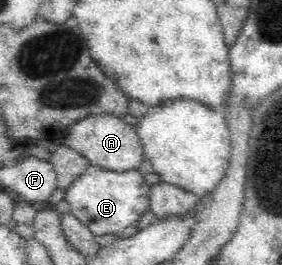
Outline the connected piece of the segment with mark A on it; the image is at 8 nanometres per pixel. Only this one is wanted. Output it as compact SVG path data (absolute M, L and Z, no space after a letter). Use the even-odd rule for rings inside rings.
M91 115L79 119L66 130L63 144L80 152L91 165L106 171L137 171L144 162L144 152L135 127L115 115Z

